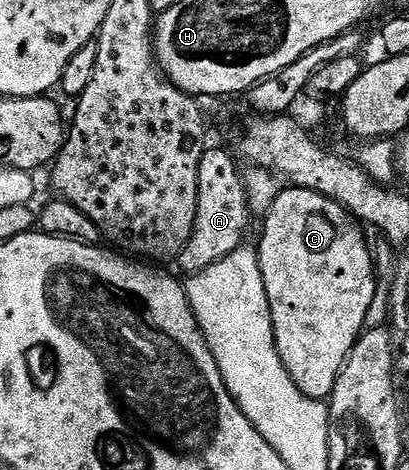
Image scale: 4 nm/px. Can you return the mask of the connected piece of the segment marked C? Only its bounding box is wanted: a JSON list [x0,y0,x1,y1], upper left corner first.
[256,187,378,401]

